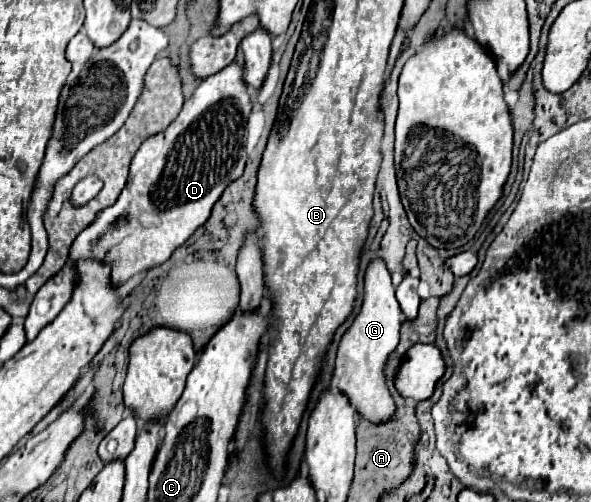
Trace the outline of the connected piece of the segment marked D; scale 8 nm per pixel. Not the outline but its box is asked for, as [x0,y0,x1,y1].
[24,62,250,342]

